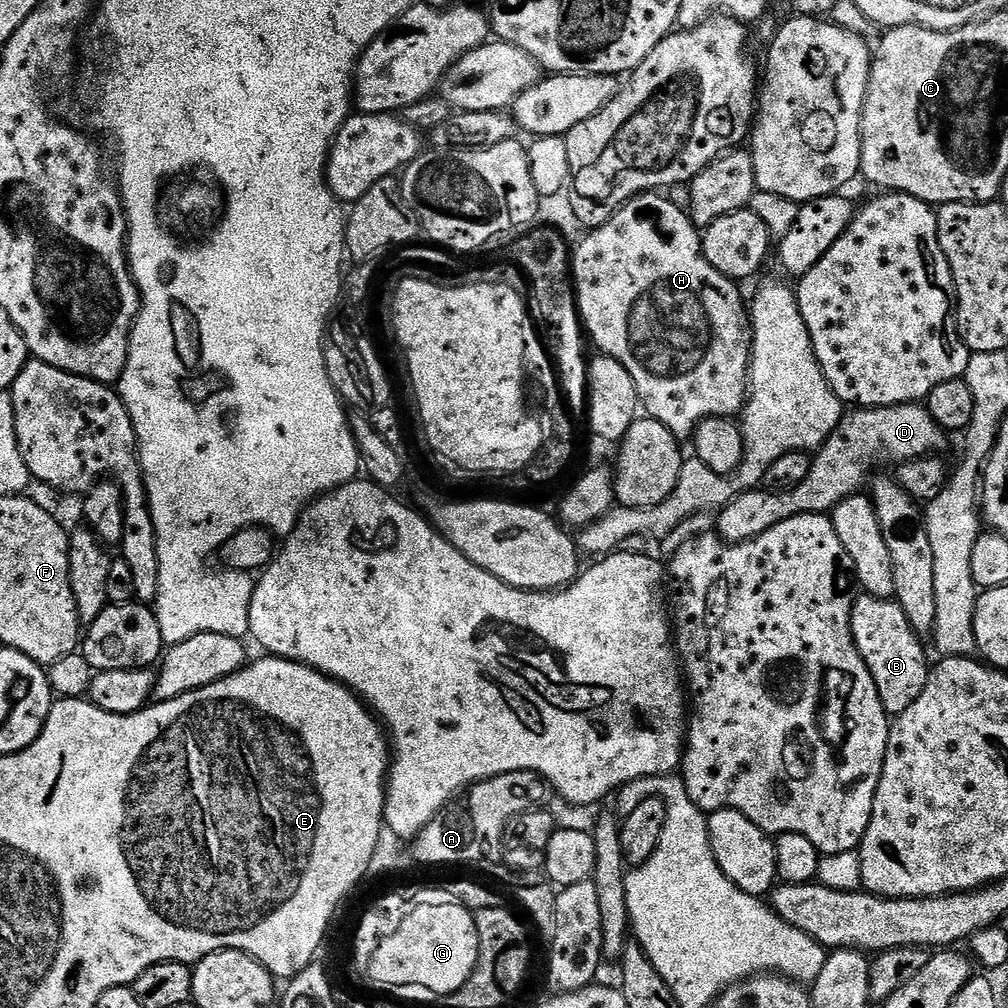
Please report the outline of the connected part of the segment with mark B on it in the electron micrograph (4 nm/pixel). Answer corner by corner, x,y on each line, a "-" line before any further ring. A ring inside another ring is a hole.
857,595
852,606
852,637
862,662
870,670
870,678
874,678
874,686
878,686
878,698
882,698
889,717
900,716
902,710
914,706
922,690
926,690
930,663
924,653
925,641
915,632
902,606
895,599

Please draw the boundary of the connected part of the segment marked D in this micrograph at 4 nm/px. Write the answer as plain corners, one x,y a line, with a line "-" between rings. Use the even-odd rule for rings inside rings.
919,403
849,411
840,421
839,426
828,436
828,441
812,456
810,474
806,474
806,478
802,478
802,482
798,482
798,486
794,486
794,490
785,492
741,491
731,502
719,509
718,515
715,517
715,531
721,540
726,540
729,544
740,544
743,540
752,540
758,534
778,526
778,522
786,522
795,516
831,513
837,504
841,504
847,496
853,495
859,489
856,487
863,482
864,475
875,464
880,464
883,460
896,460
895,462
919,460
922,456
939,453
944,439
946,439
944,429
938,426
938,422
934,422
927,407
921,406

